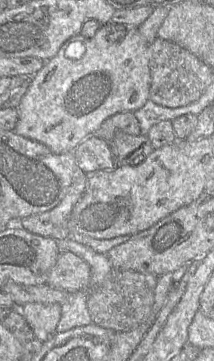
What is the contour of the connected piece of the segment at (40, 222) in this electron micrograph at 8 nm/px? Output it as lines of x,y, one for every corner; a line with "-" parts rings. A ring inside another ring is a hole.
77,170
73,181
61,202
53,209
44,213
21,219
19,226
27,231
49,237
56,241
69,237
68,222
72,210
82,197
87,186
87,174

